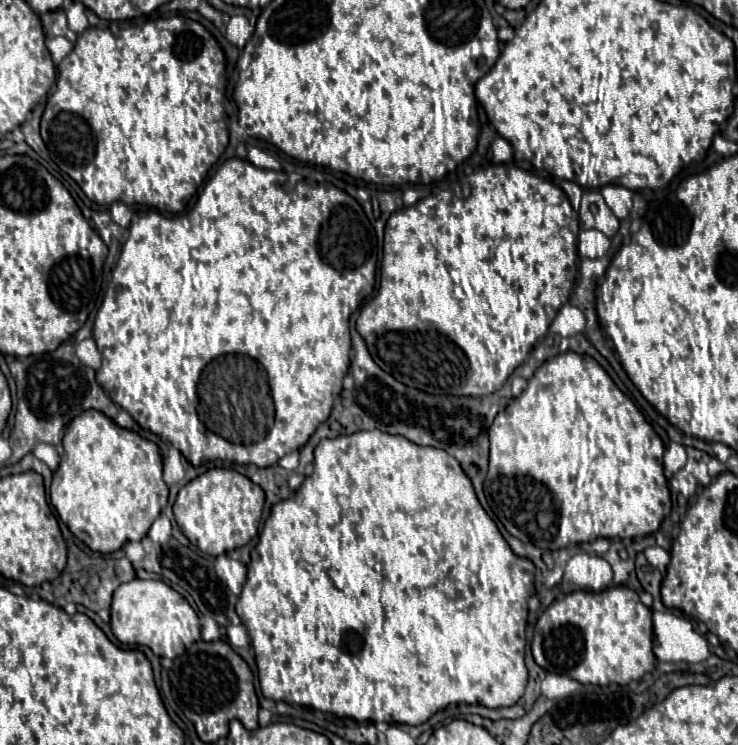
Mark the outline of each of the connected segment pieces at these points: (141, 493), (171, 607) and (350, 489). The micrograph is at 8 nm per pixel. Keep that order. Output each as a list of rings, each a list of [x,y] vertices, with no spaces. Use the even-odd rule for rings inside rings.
[[[91,409],[71,421],[63,437],[63,449],[61,465],[53,473],[51,505],[57,509],[69,531],[97,553],[113,553],[129,541],[141,541],[167,505],[169,497],[169,487],[163,481],[163,459],[159,447],[139,437],[135,431],[117,427],[103,413]]]
[[[133,579],[129,583],[119,585],[113,593],[111,631],[123,645],[145,645],[157,657],[175,659],[181,653],[185,653],[189,645],[201,639],[199,629],[199,617],[193,611],[193,607],[183,595],[173,591],[163,581]]]
[[[379,429],[375,431],[359,431],[353,435],[345,435],[345,437],[335,437],[335,439],[323,439],[317,449],[315,449],[315,471],[311,477],[305,479],[305,483],[301,485],[299,491],[295,491],[293,497],[277,503],[269,515],[269,519],[265,521],[265,527],[261,531],[259,537],[259,545],[255,547],[259,557],[251,557],[249,563],[249,573],[247,573],[247,583],[241,591],[236,605],[236,612],[242,623],[249,631],[251,637],[251,645],[255,649],[257,655],[257,669],[259,669],[259,681],[261,681],[261,691],[267,699],[275,699],[275,701],[287,701],[287,703],[295,703],[295,705],[305,705],[305,707],[313,707],[317,711],[323,713],[333,713],[341,719],[353,719],[357,723],[363,721],[385,721],[385,723],[405,723],[405,725],[421,725],[425,723],[431,715],[435,715],[437,711],[445,709],[451,703],[467,703],[467,705],[477,705],[481,703],[483,707],[489,709],[497,709],[497,707],[511,707],[515,705],[527,685],[527,667],[525,667],[525,627],[527,627],[527,601],[533,595],[533,581],[535,581],[535,565],[529,559],[517,557],[511,547],[507,545],[507,541],[503,539],[503,535],[499,533],[495,521],[485,513],[485,509],[481,507],[481,503],[477,501],[477,495],[473,491],[473,485],[469,481],[469,477],[463,473],[463,469],[459,467],[457,459],[447,455],[441,449],[435,447],[419,447],[415,443],[411,443],[409,439],[401,437],[401,435],[389,435],[389,433],[381,433]]]

